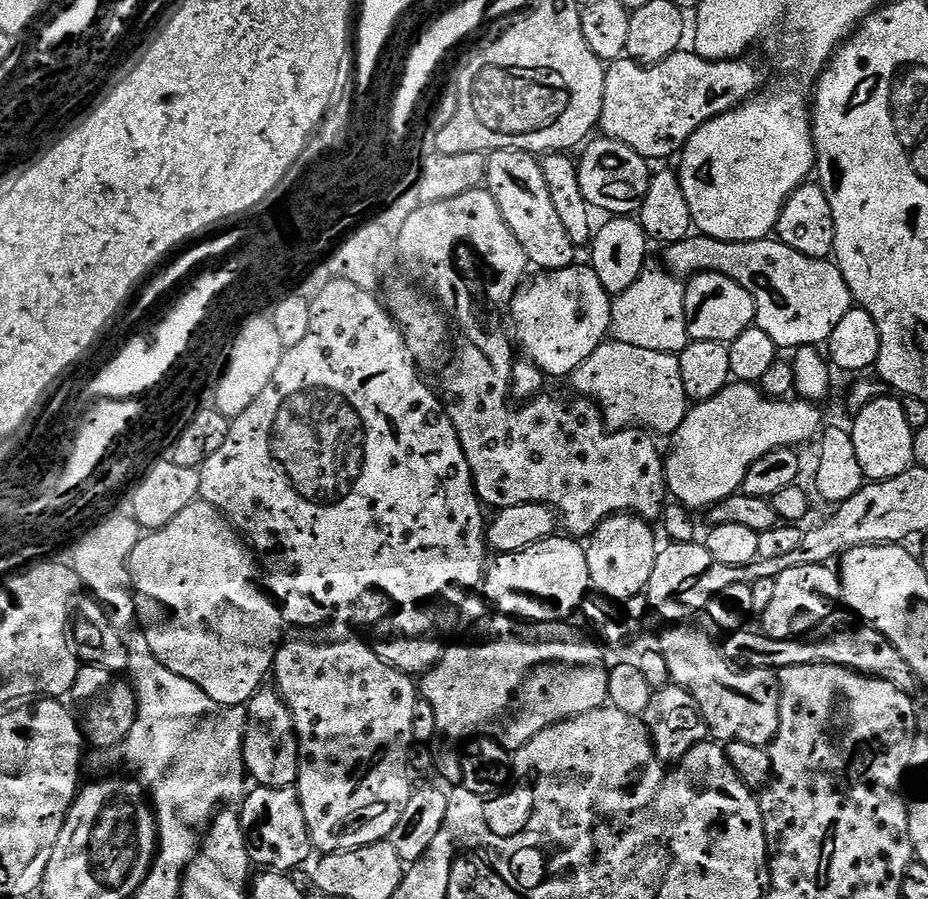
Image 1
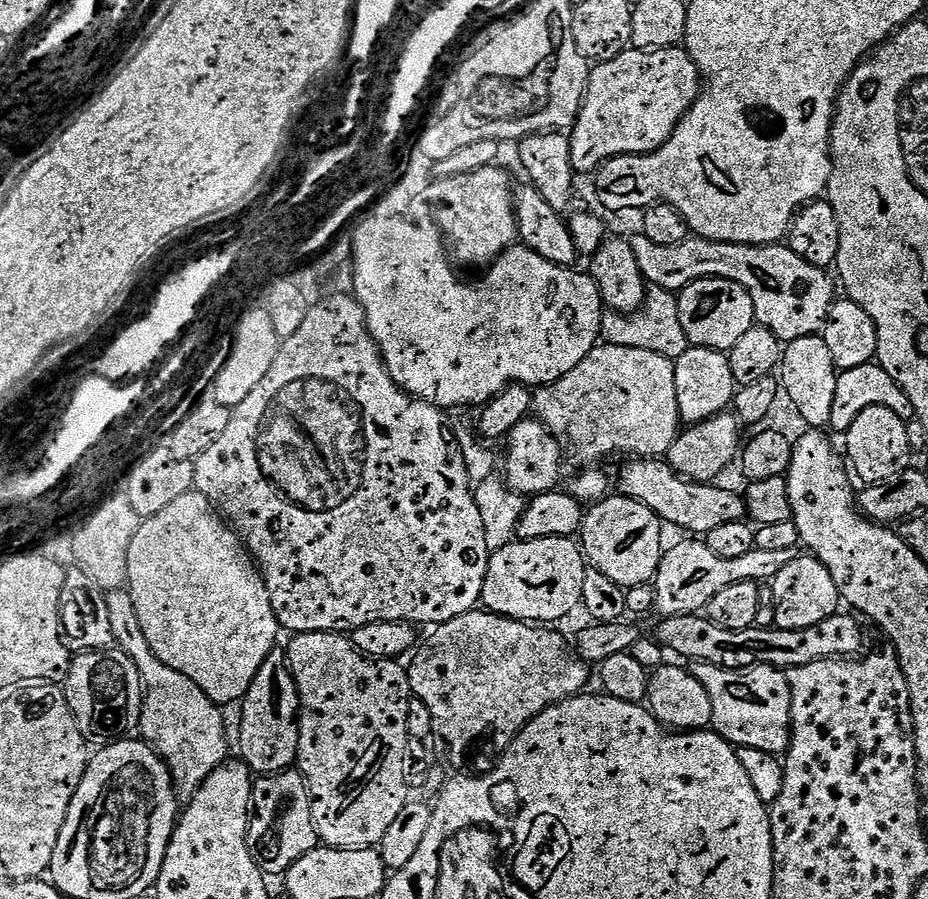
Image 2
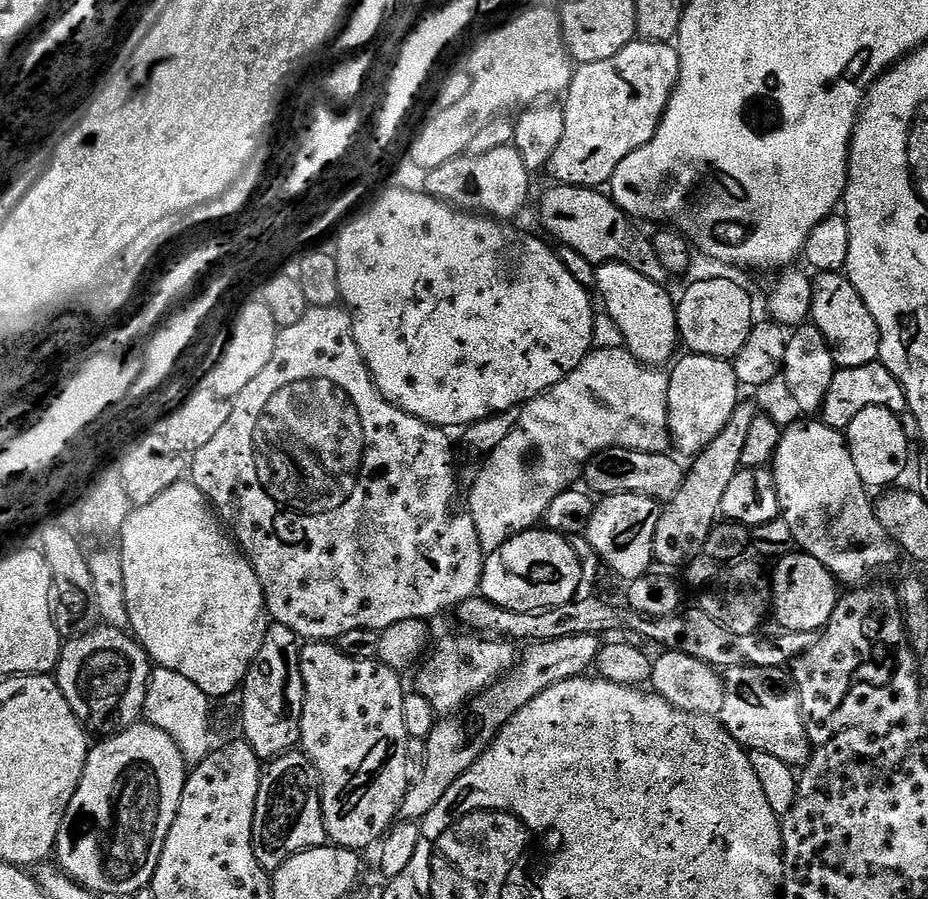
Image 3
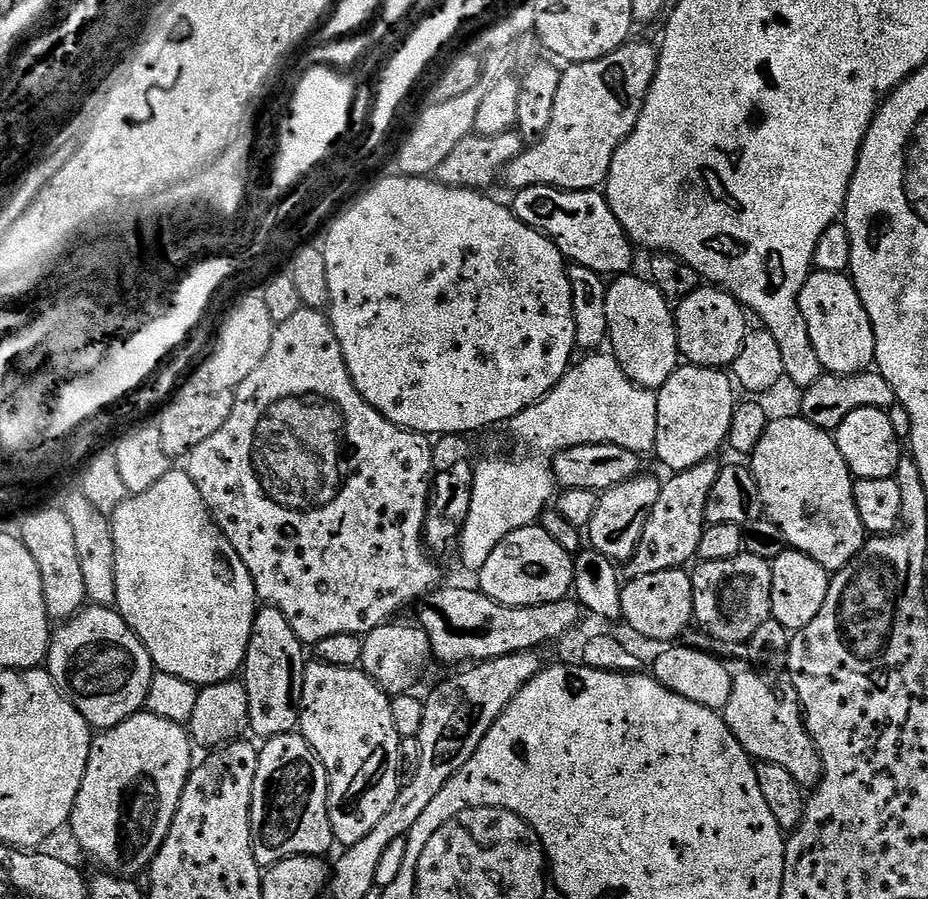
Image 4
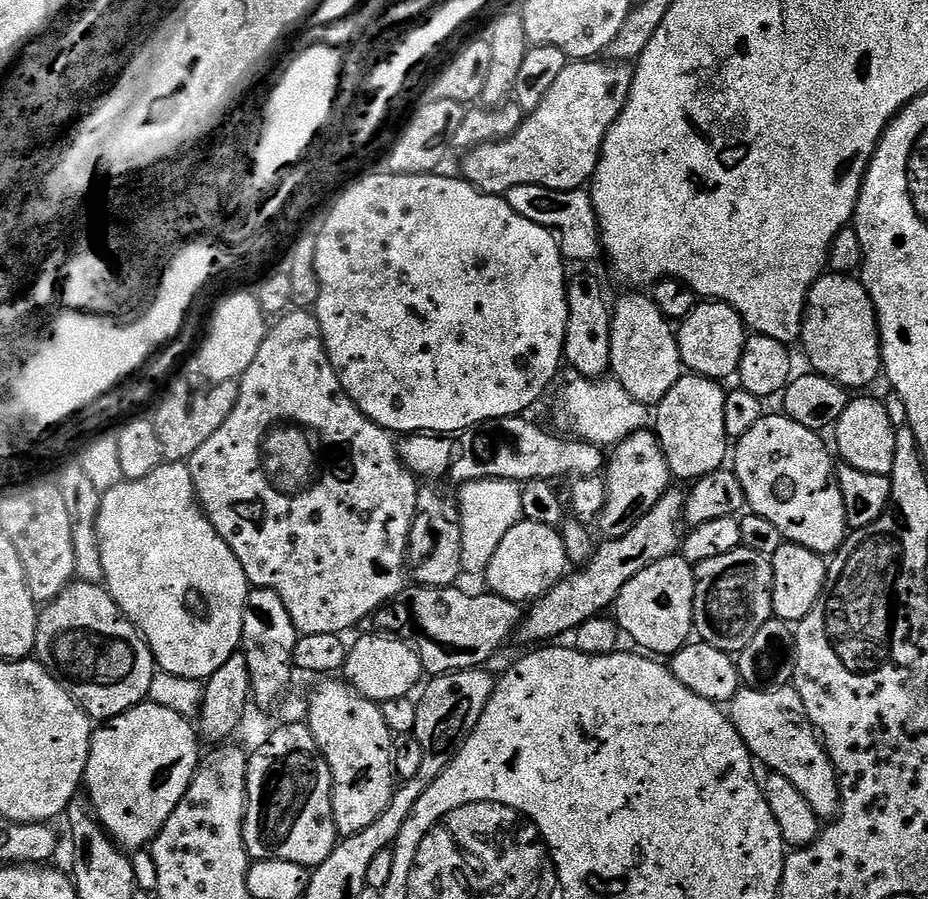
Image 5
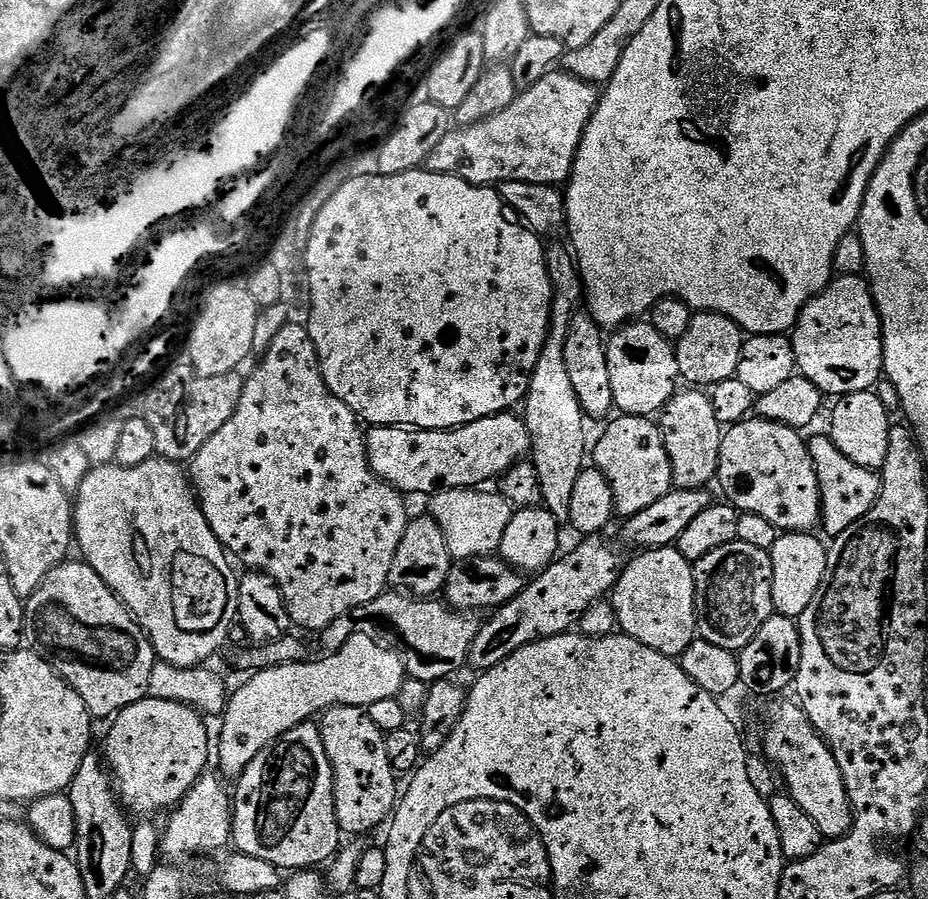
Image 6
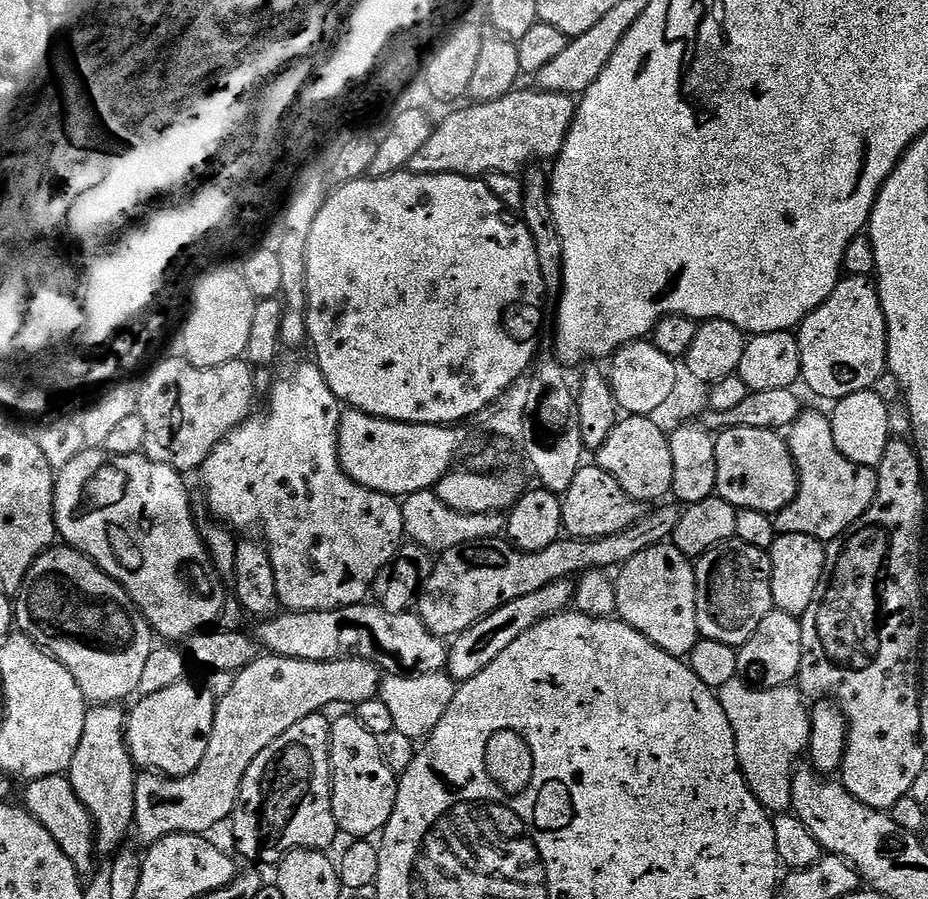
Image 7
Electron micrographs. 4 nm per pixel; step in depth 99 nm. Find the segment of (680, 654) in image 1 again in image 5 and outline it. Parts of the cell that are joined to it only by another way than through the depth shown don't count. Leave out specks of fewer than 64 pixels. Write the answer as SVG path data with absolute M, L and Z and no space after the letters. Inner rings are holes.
M741 687L730 702L730 719L753 757L759 763L761 760L765 769L790 778L821 821L828 822L840 815L840 787L836 771L815 726L808 721L806 706L802 706L802 698L795 687Z

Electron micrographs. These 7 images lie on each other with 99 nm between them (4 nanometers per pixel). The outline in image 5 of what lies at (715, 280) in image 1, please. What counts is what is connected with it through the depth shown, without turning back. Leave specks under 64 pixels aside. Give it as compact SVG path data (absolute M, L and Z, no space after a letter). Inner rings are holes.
M718 300L697 303L693 312L678 324L676 341L680 347L681 365L691 375L704 376L707 380L725 382L731 376L733 379L740 371L742 350L749 335L749 329L735 308Z

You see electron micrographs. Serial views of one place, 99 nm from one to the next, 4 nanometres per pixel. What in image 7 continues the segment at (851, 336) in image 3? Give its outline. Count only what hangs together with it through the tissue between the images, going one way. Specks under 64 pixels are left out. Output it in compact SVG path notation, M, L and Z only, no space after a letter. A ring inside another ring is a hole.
M845 275L840 283L836 285L834 294L830 294L830 298L826 298L826 302L822 302L822 306L818 306L815 310L802 321L798 329L798 339L800 342L800 374L803 383L808 383L808 388L816 396L821 396L824 400L835 402L846 398L850 394L858 394L875 389L878 378L886 371L888 366L888 327L886 326L886 318L882 310L882 302L880 301L879 287L867 276L850 276Z

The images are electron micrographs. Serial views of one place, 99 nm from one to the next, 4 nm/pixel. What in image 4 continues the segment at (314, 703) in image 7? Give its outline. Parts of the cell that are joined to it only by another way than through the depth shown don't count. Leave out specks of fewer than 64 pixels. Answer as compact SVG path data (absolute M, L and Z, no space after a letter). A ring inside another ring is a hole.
M415 623L380 624L363 637L364 649L360 655L359 667L389 696L402 696L413 691L420 675L428 668L428 660L433 659L430 638Z

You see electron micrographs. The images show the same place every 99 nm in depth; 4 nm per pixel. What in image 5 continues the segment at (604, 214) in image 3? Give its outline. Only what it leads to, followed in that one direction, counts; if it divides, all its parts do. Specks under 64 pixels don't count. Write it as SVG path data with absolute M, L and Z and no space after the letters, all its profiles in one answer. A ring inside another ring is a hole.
M514 186L506 193L508 205L522 218L538 222L538 226L549 228L560 247L565 261L592 260L602 252L600 243L600 224L596 220L596 211L591 195L587 191L550 190L546 186Z

